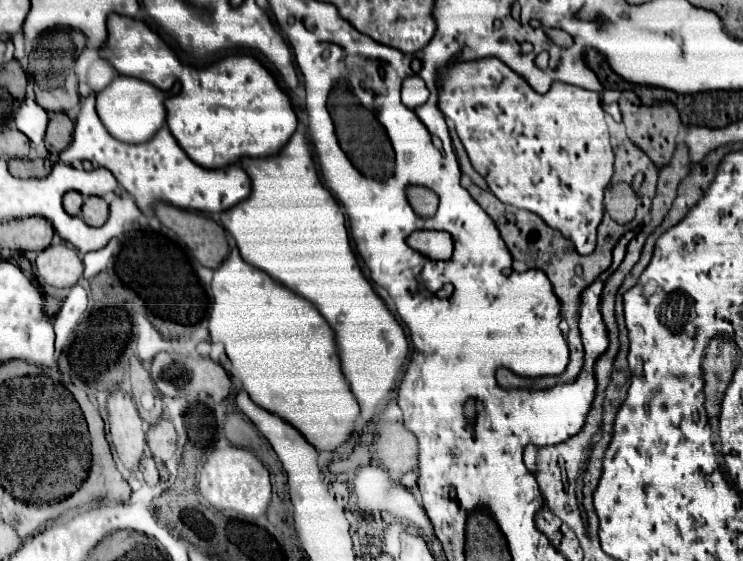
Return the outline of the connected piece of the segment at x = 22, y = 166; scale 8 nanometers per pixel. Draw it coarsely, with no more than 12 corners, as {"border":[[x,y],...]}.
{"border":[[10,158],[8,170],[16,178],[44,178],[42,158]]}

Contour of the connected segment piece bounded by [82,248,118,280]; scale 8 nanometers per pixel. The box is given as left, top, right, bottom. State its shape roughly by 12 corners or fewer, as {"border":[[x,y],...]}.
{"border":[[118,248],[84,254],[84,278],[94,278]]}

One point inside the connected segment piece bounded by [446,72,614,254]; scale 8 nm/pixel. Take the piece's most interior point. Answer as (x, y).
(550, 153)

